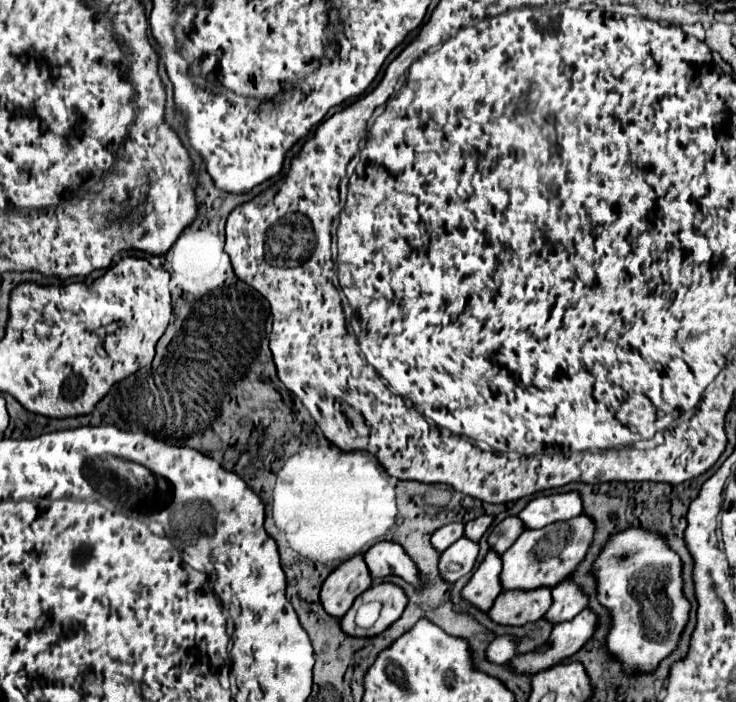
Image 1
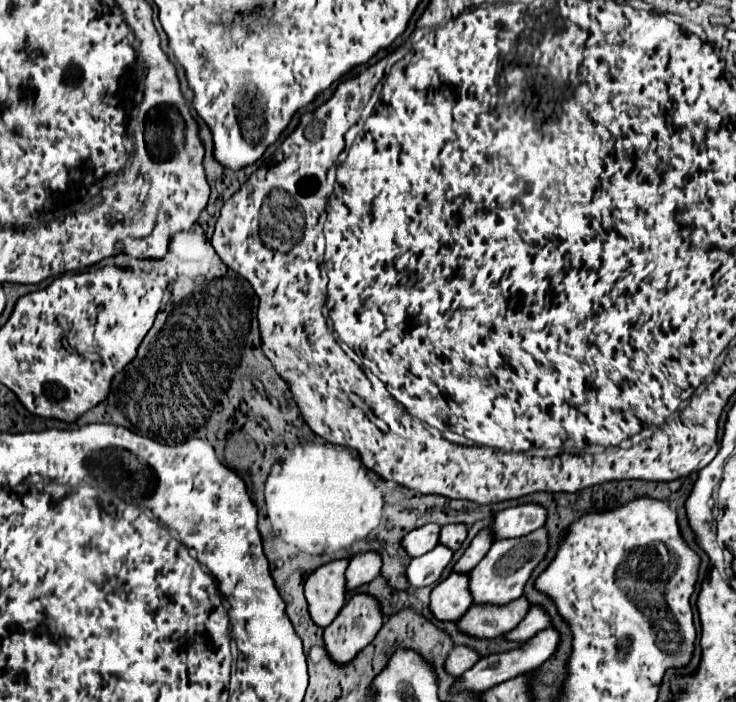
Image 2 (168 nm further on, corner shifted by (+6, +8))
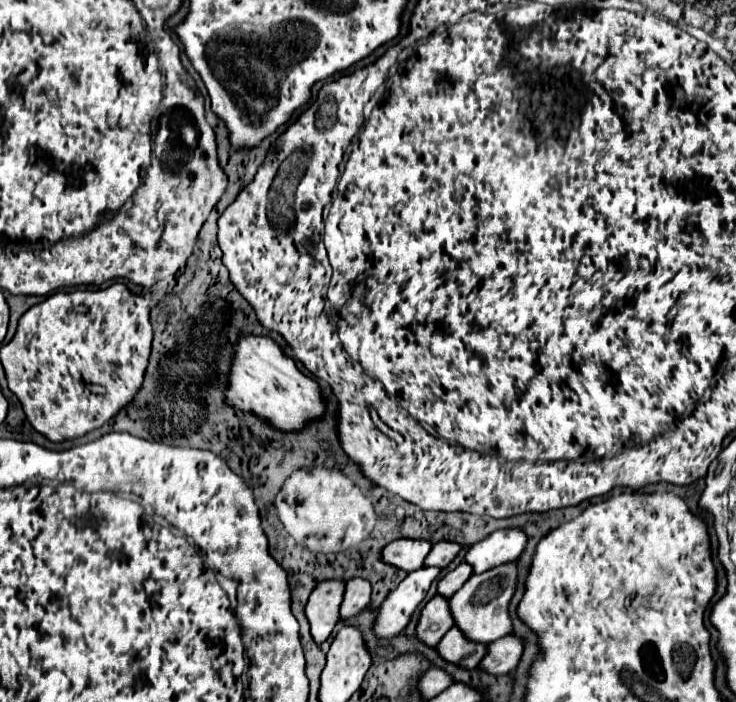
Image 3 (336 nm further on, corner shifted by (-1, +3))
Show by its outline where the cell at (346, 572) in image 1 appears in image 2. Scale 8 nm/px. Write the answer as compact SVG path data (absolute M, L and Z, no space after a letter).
M349 558L323 564L305 582L305 598L309 602L309 614L313 622L317 622L317 626L321 628L329 626L345 604L347 564Z

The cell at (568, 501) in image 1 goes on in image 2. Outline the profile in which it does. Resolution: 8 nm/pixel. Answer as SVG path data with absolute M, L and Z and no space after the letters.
M519 504L497 512L493 522L495 540L499 538L517 538L533 532L533 528L545 526L547 508L541 504Z

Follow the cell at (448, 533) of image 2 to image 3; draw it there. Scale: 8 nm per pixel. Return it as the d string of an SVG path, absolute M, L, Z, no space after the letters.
M440 541L432 547L432 551L428 553L424 567L438 567L444 569L460 551L460 545L452 545L452 541Z

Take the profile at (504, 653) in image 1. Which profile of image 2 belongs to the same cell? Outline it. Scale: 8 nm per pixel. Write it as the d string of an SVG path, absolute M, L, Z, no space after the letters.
M457 646L453 648L453 652L447 658L447 672L461 676L463 672L467 672L469 668L473 668L473 664L481 658L481 654L471 648L471 646Z

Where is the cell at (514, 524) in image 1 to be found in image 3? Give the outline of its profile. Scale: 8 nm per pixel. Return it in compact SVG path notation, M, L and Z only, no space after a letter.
M460 563L454 571L446 573L440 579L440 583L438 583L438 595L450 599L466 583L466 579L470 579L470 575L472 575L472 569L468 569L468 565L464 565L464 563Z

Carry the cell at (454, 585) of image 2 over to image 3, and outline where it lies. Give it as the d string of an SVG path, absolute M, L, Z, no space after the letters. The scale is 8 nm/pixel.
M434 595L422 609L416 637L428 647L436 647L438 641L452 629L452 615L448 613L448 599Z

